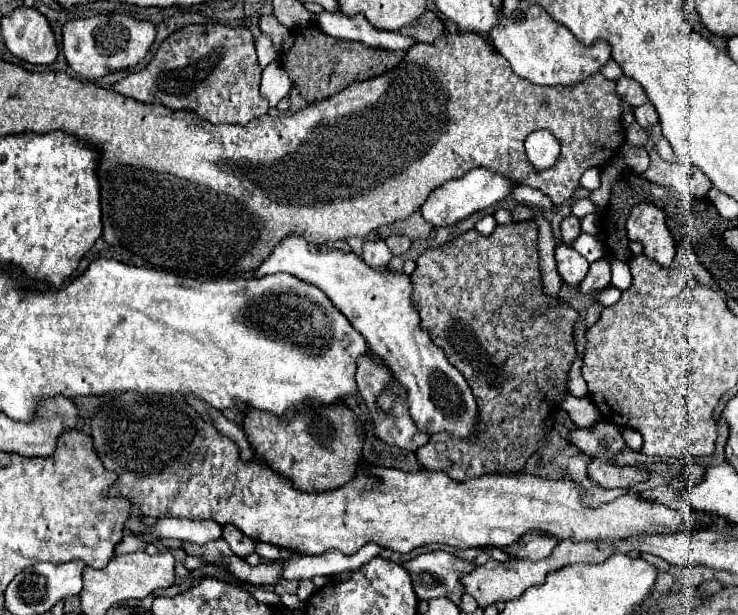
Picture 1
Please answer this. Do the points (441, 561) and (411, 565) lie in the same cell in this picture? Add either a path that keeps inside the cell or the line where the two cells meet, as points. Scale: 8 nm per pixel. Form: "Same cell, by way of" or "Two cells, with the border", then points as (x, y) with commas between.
Same cell, by way of (426, 562)

